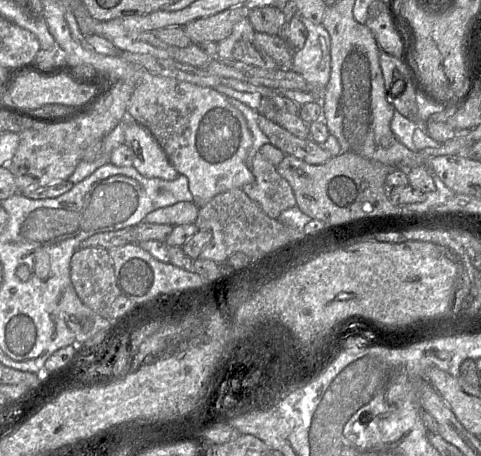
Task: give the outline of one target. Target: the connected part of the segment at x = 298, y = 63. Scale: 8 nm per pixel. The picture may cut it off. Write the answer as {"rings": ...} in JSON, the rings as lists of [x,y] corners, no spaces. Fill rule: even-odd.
{"rings":[[[306,18],[301,21],[308,35],[303,48],[294,50],[291,69],[324,90],[330,78],[330,36],[322,24],[315,24]]]}

